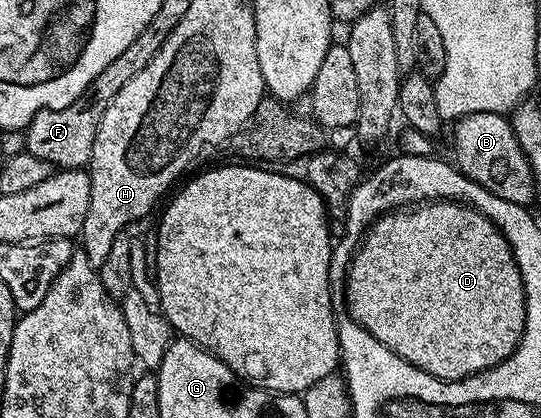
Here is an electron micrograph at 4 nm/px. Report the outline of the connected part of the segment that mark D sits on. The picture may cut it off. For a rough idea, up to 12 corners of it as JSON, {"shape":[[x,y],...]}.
{"shape":[[468,202],[378,215],[348,315],[440,380],[525,333],[507,238]]}

